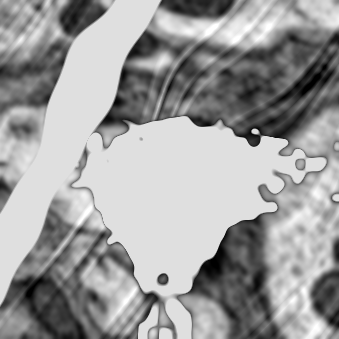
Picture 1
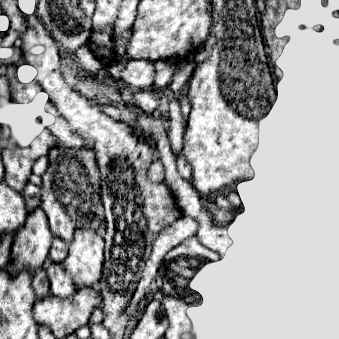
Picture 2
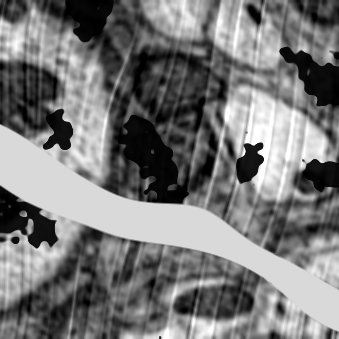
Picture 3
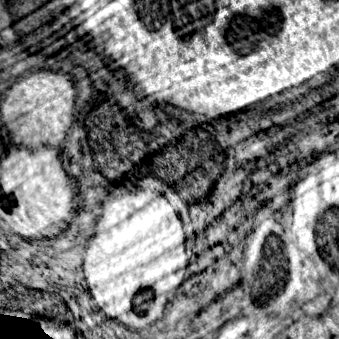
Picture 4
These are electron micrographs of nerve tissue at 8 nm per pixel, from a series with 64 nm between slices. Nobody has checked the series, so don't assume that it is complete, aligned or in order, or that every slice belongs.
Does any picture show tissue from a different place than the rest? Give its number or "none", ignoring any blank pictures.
2

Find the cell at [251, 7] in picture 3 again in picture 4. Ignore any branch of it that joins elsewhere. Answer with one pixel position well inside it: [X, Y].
[28, 198]

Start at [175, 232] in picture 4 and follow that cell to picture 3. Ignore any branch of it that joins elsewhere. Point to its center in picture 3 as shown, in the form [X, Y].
[284, 153]

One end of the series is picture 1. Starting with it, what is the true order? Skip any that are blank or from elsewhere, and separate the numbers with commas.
1, 4, 3

